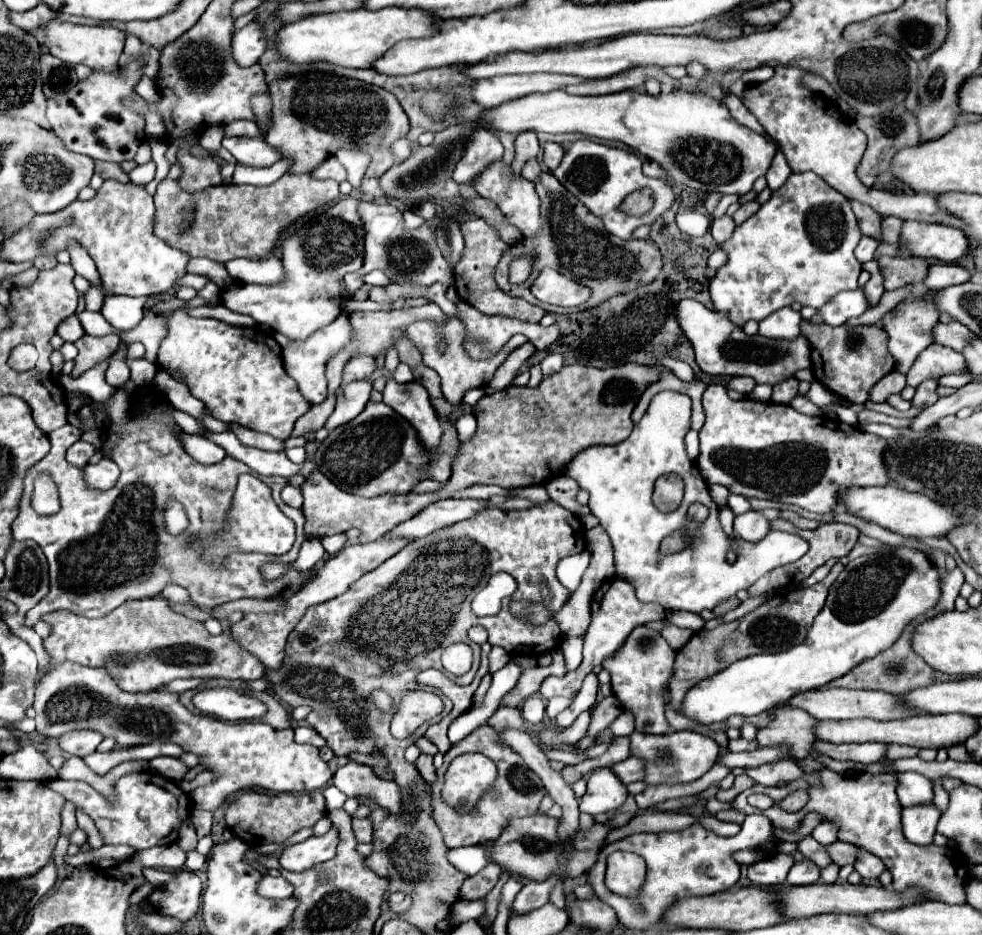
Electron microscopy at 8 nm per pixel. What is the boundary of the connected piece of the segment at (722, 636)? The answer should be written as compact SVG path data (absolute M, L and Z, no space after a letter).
M838 561L830 569L830 573L824 581L820 581L808 589L794 589L786 595L772 597L766 603L762 603L758 609L754 609L752 613L744 615L738 621L718 623L714 629L700 629L698 633L694 633L692 639L676 653L676 665L674 665L676 673L670 681L670 705L672 705L672 709L676 713L680 713L684 693L688 693L688 689L692 689L692 685L698 685L700 681L720 673L730 663L744 659L748 655L780 653L780 651L786 651L794 645L802 643L814 617L824 607L830 585L836 581L836 577L840 575L842 569L844 569L844 565Z

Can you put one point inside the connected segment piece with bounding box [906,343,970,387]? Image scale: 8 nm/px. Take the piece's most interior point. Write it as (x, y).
(936, 360)

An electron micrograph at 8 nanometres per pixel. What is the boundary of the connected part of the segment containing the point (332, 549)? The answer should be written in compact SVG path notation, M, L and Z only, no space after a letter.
M340 533L340 535L330 535L330 537L320 537L320 541L322 541L322 545L324 545L326 553L336 555L342 550L342 547L344 547L346 543L346 535L344 535L344 533Z

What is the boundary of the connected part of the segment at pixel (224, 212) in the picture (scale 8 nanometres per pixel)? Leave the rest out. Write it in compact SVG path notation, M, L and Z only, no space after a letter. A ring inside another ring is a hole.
M286 173L268 187L230 183L210 187L200 193L186 193L178 187L176 181L166 179L158 185L158 193L154 195L154 231L166 245L188 253L188 257L206 257L218 263L226 263L238 257L262 259L272 253L272 247L286 225L304 213L314 211L318 205L326 205L338 197L340 189L336 181L314 179L312 173ZM188 205L196 209L194 223L188 231L180 231L184 209L188 209Z

